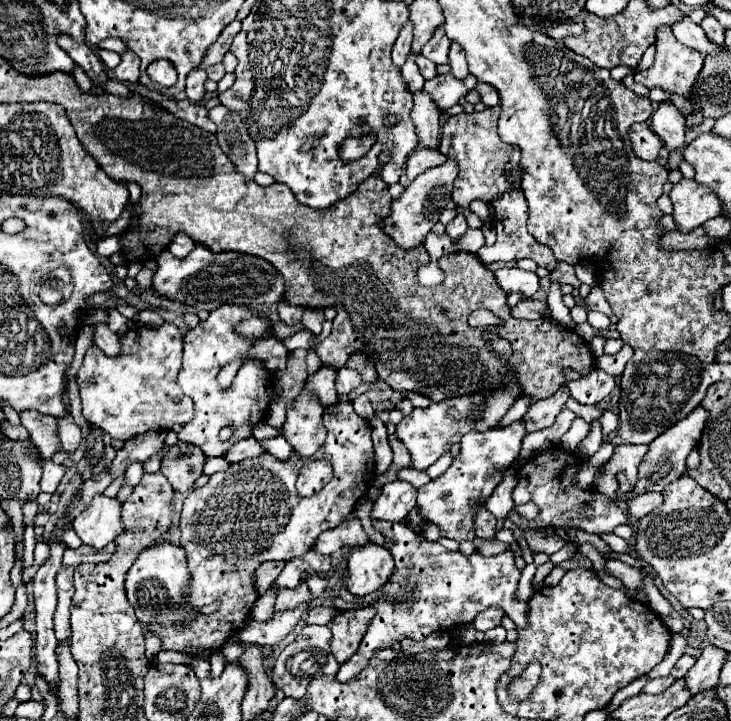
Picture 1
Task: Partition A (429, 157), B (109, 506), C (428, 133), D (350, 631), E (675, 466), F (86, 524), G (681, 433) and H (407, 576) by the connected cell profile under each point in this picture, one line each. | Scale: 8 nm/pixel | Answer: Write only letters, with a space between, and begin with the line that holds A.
A
B F
C
D
E G
H

